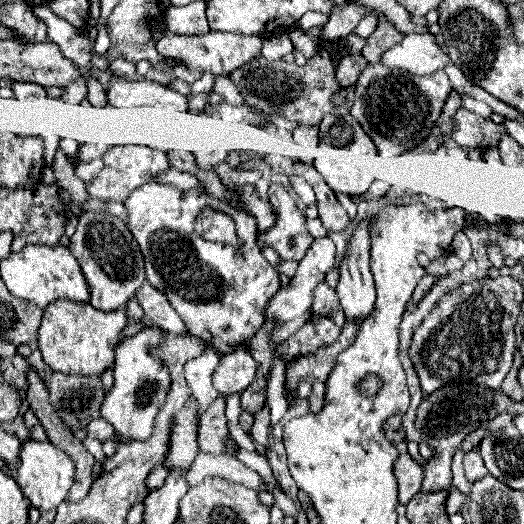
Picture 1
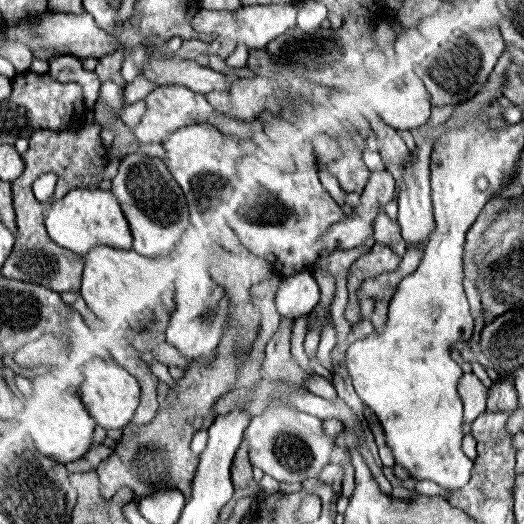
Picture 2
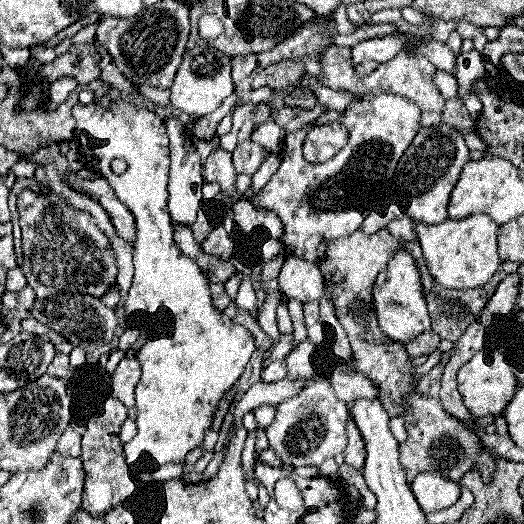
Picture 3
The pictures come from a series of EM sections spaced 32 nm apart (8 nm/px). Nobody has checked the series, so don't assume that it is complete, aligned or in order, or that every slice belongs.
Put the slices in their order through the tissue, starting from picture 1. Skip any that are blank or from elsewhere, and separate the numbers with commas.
1, 2, 3

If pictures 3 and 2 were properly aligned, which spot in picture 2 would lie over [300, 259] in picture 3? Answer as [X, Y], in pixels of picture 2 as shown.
[297, 274]

